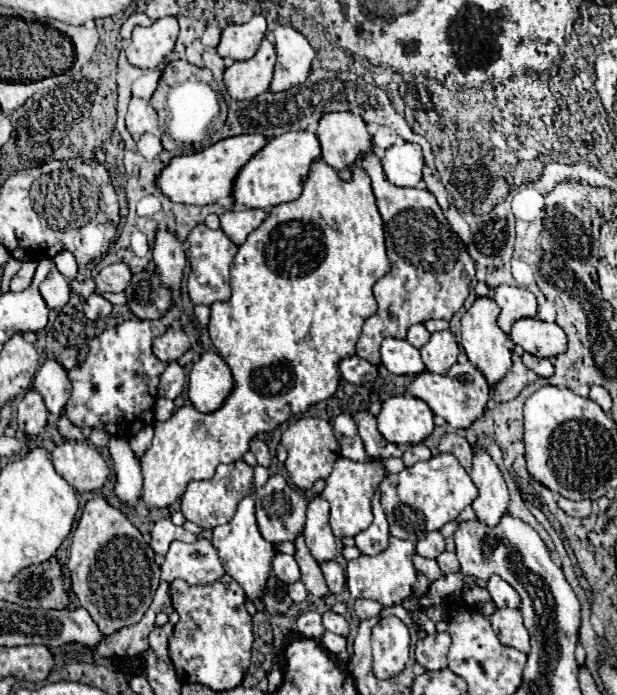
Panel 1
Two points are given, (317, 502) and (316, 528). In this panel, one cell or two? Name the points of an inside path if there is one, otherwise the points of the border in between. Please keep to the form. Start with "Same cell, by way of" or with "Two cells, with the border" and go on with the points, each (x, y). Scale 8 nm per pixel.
Same cell, by way of (316, 515)

